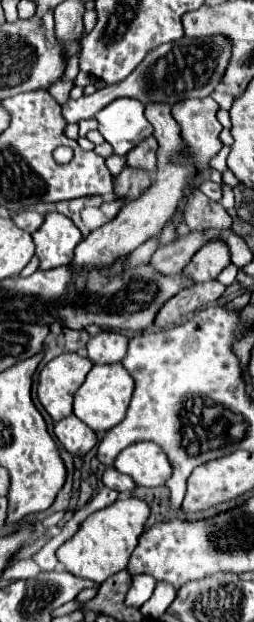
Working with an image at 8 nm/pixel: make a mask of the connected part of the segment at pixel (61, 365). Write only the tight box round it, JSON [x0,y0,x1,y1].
[37,353,93,421]

